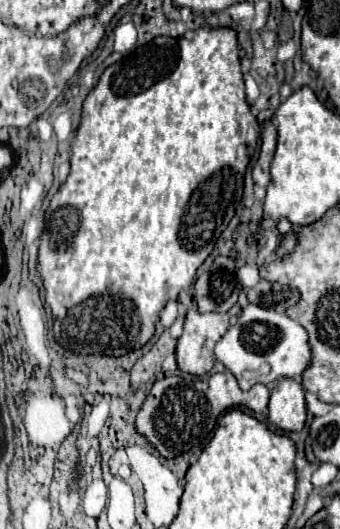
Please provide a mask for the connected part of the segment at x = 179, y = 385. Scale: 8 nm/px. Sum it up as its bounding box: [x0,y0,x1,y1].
[136,370,268,458]

